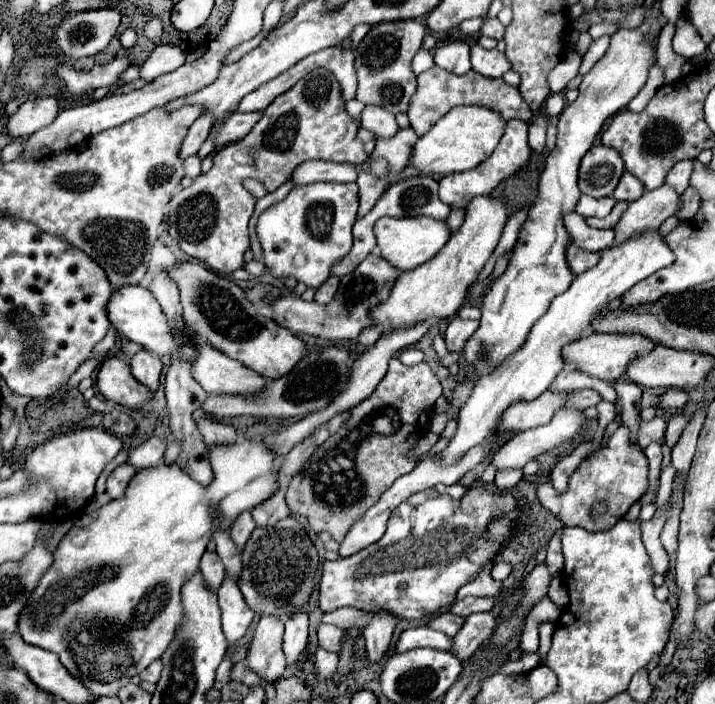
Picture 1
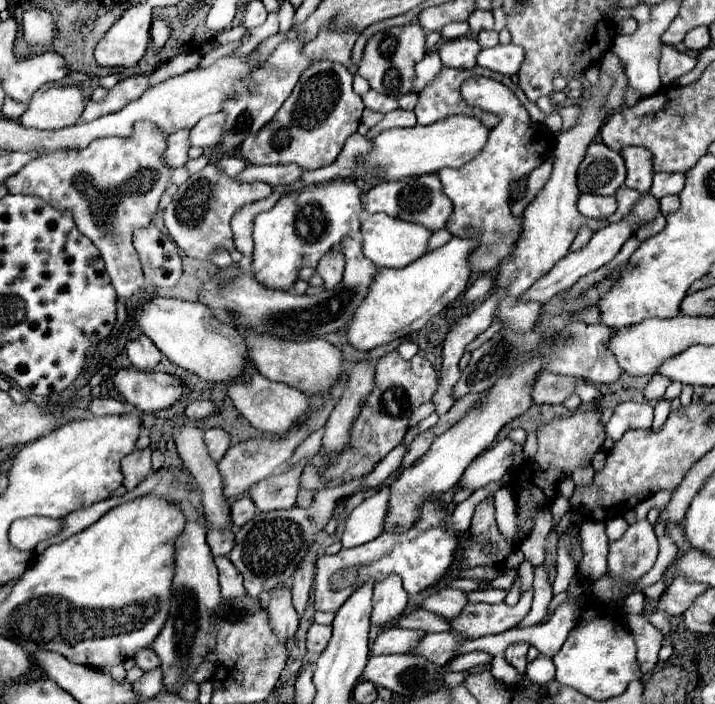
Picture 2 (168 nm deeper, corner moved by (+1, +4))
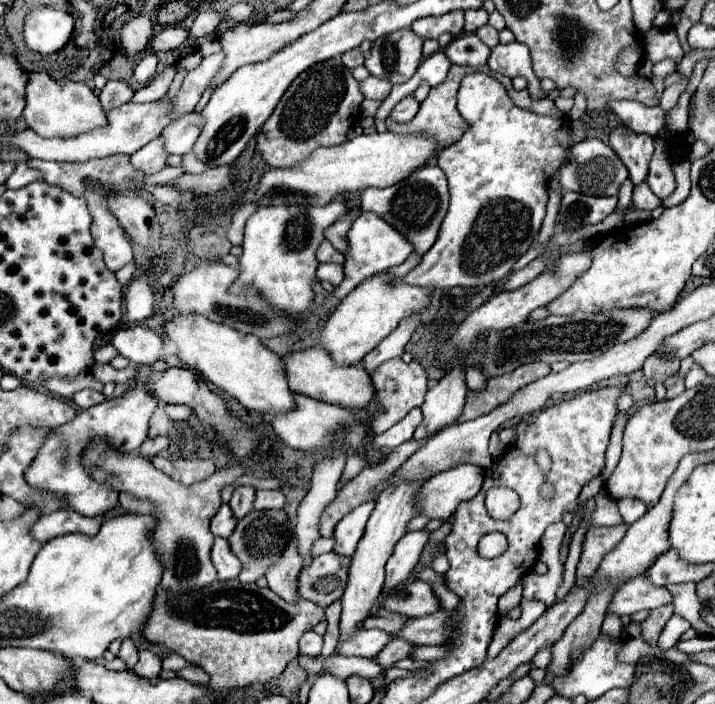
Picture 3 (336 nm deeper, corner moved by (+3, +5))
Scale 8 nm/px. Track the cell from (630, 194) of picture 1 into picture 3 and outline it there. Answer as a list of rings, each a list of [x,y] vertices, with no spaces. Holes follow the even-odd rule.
[[[617,127],[609,135],[609,145],[629,169],[629,179],[633,185],[641,185],[647,179],[649,161],[655,151],[655,139],[645,133],[633,133],[627,127]]]

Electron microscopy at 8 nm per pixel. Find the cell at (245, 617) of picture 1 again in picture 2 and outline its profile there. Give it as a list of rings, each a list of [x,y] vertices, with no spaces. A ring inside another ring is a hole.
[[[217,556],[215,564],[219,568],[219,584],[221,584],[221,596],[223,598],[239,598],[245,596],[243,588],[243,576],[241,572],[231,564],[227,556]]]

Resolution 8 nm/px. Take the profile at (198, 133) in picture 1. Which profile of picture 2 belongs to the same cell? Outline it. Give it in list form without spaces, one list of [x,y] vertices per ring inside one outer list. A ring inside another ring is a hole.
[[[187,130],[183,132],[175,132],[167,138],[167,148],[163,152],[163,160],[169,168],[179,168],[187,162],[187,150],[189,150],[189,144],[187,144]]]

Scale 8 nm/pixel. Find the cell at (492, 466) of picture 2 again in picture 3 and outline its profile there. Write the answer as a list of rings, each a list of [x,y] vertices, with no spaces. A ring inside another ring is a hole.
[[[461,463],[433,475],[421,489],[421,515],[445,521],[461,501],[469,501],[479,493],[483,479],[485,469],[473,463]]]

